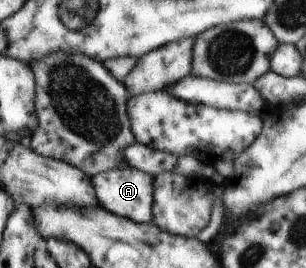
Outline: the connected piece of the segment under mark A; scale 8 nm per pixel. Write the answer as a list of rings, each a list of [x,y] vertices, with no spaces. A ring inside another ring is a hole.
[[[125,166],[96,174],[91,181],[95,188],[96,202],[105,210],[121,218],[132,219],[135,223],[151,223],[151,204],[154,201],[151,200],[151,192],[154,192],[155,184],[151,184],[151,176],[145,171]]]

